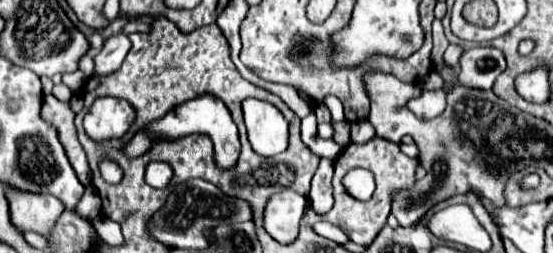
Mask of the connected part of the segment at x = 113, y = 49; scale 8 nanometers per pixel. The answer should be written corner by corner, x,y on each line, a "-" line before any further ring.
117,34
117,36
107,38
101,52
93,58
93,62
95,62
93,74
107,76
107,74
117,72
121,68
121,62
125,60
129,48
131,48
131,42
125,34

